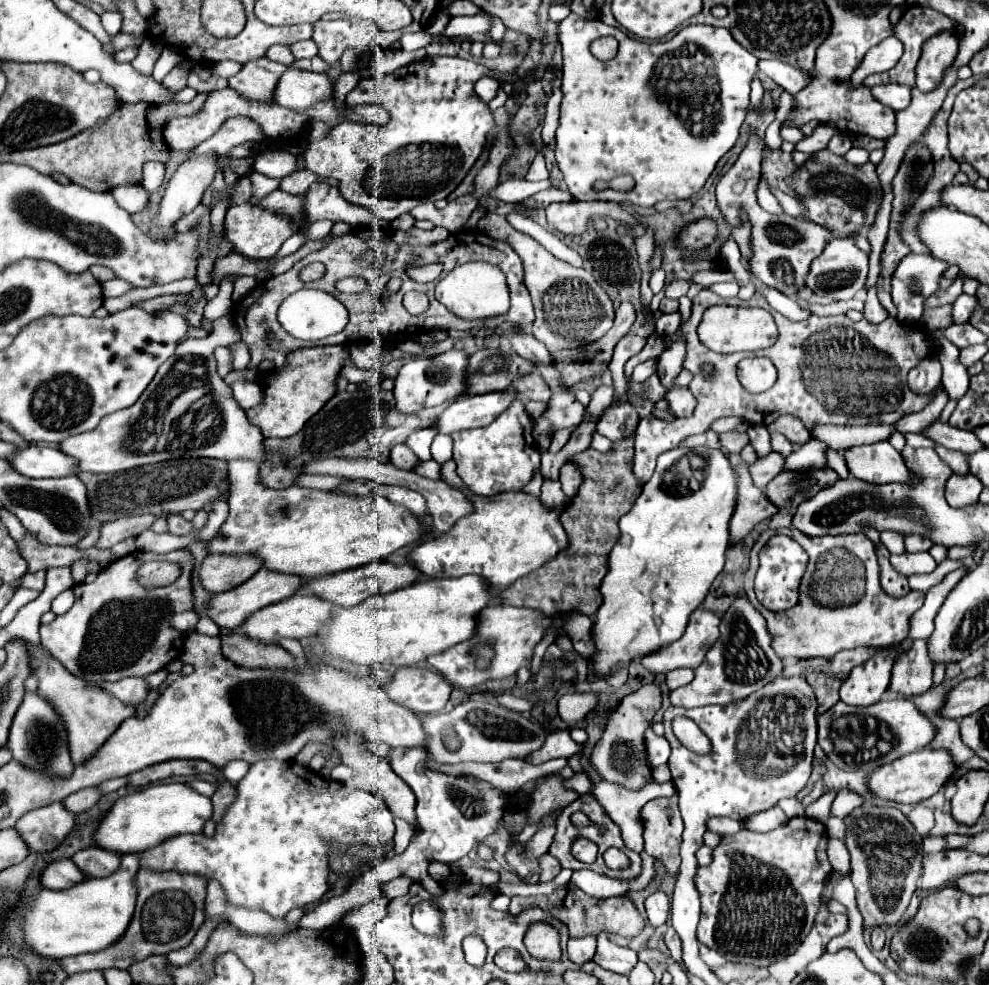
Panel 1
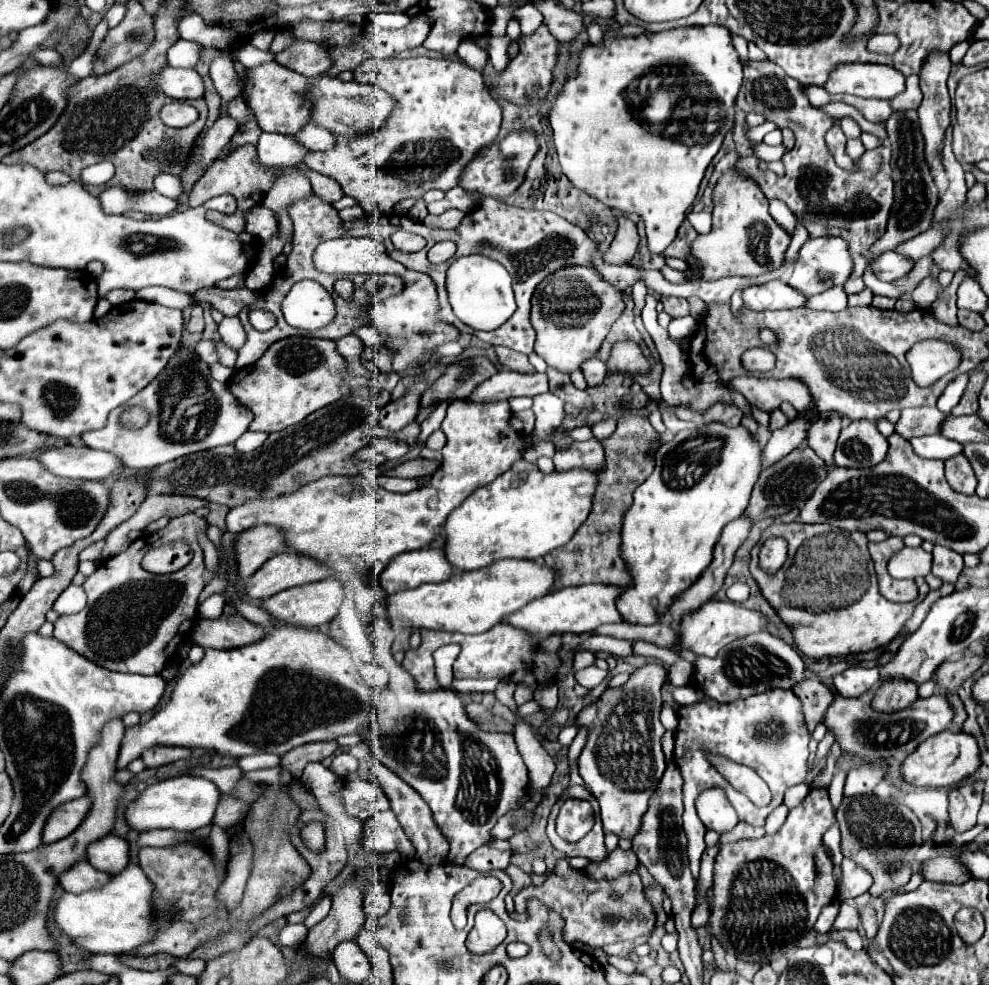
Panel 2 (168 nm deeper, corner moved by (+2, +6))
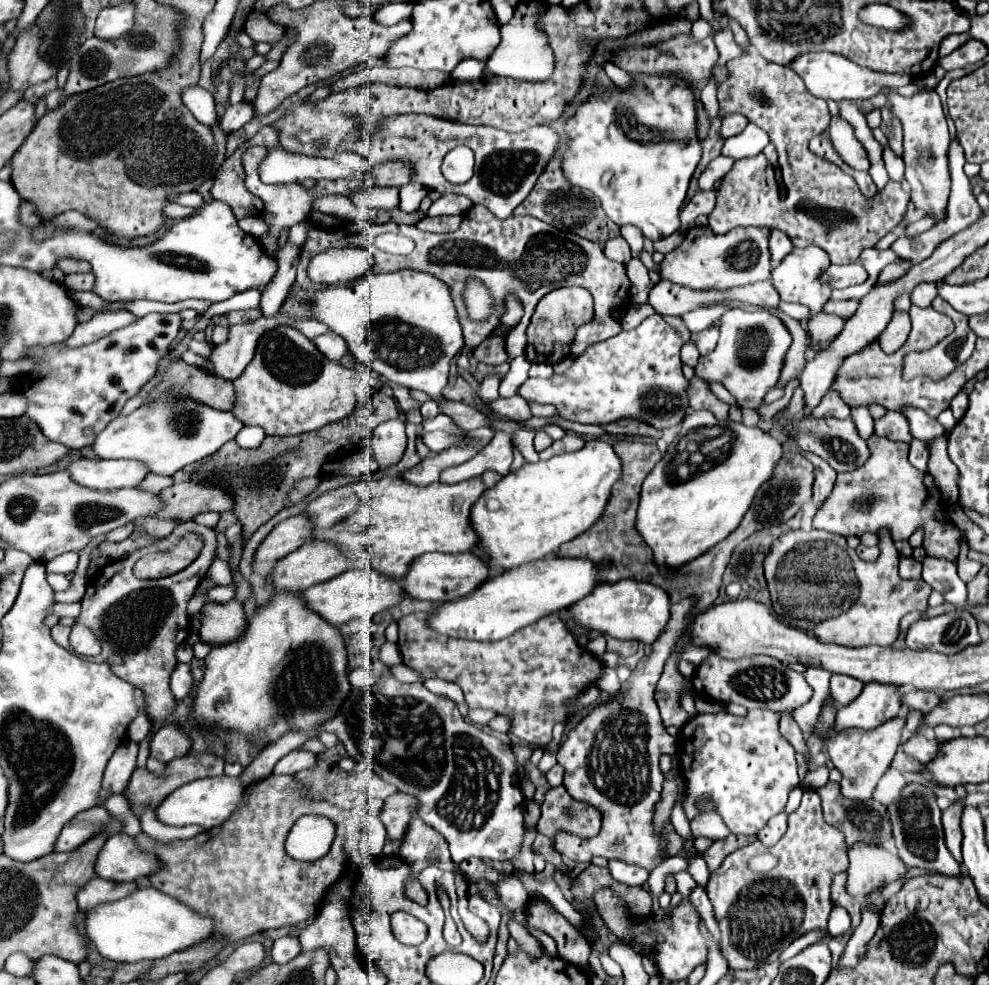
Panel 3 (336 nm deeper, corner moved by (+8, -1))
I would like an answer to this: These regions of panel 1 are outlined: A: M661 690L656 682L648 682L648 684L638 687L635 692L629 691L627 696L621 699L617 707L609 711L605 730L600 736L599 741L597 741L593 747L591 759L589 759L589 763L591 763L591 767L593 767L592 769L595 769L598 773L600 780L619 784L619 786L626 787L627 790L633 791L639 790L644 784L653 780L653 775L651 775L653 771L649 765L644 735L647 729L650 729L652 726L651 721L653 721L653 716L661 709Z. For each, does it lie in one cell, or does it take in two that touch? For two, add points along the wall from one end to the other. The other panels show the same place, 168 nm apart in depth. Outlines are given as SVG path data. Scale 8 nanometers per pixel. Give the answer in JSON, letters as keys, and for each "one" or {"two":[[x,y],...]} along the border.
{"A":"one"}

